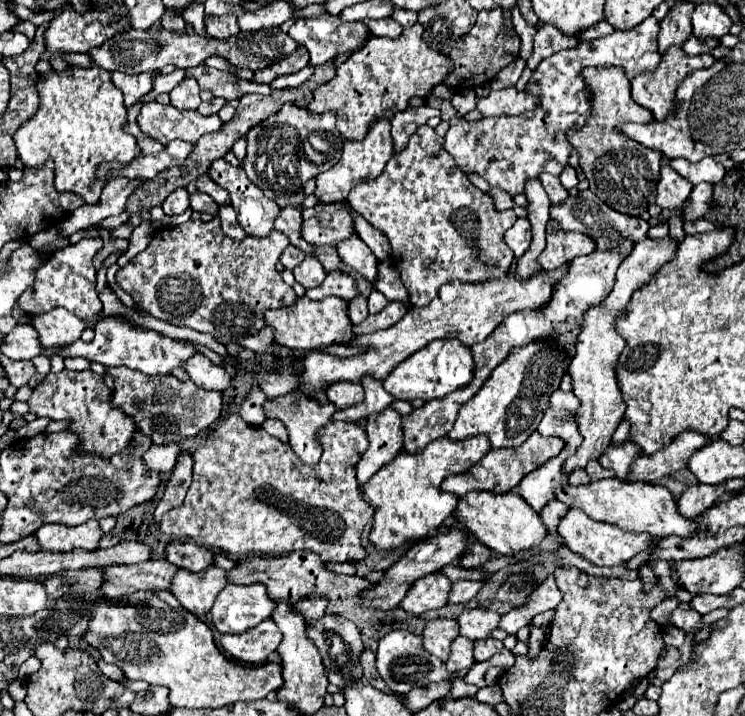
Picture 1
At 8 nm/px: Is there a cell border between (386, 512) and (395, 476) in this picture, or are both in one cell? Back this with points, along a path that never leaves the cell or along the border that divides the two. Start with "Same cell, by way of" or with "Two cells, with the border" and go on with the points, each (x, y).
Same cell, by way of (386, 493)

